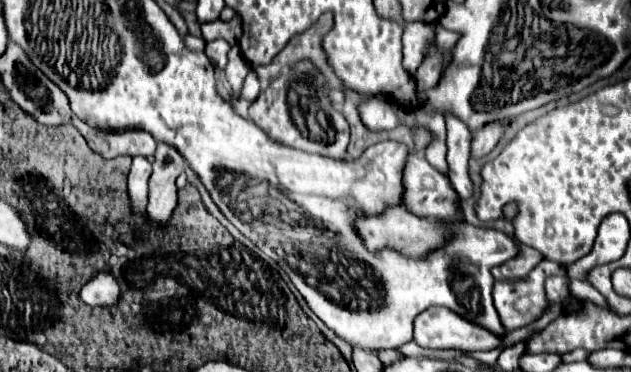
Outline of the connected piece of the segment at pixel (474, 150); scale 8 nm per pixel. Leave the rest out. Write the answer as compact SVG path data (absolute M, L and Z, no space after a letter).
M495 122L495 124L487 124L481 130L475 130L475 142L471 144L471 156L481 158L485 154L489 154L493 150L493 146L499 142L503 134L503 124Z

